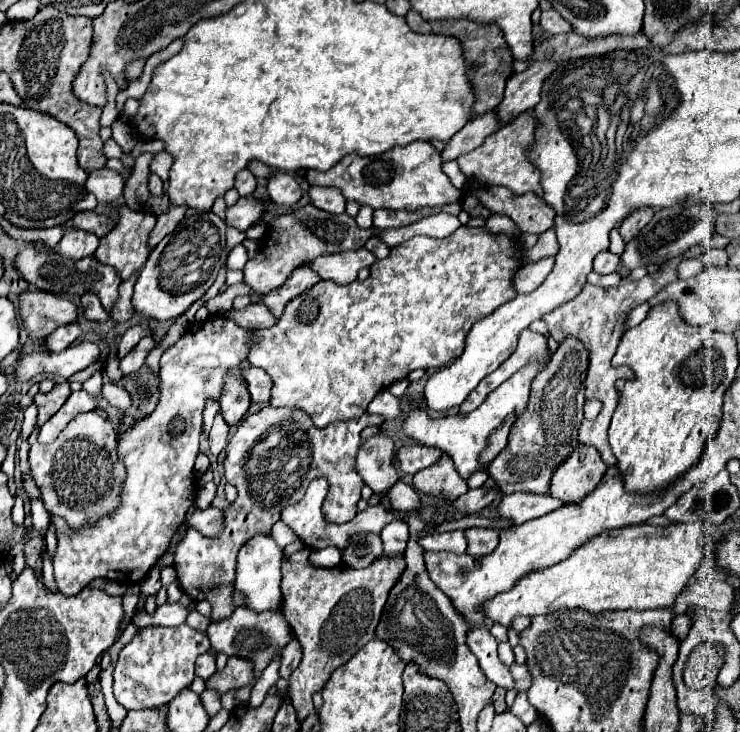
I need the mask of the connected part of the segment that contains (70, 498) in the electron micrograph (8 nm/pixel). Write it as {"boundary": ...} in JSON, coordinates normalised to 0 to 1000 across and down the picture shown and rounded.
{"boundary":[[[130,560],[103,568],[70,607],[46,604],[41,609],[41,637],[43,637],[43,653],[54,669],[54,683],[59,686],[59,694],[68,702],[84,705],[97,724],[108,724],[111,719],[127,719],[135,708],[157,699],[157,694],[165,689],[162,672],[170,656],[170,639],[159,623],[157,609],[159,609],[159,590]]]}

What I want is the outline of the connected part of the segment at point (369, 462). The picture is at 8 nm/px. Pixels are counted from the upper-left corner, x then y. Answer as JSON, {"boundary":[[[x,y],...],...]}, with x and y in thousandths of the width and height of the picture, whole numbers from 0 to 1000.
{"boundary":[[[519,587],[497,598],[484,612],[481,642],[508,675],[519,675],[532,658],[538,658],[538,645],[530,637],[530,623],[532,601]]]}

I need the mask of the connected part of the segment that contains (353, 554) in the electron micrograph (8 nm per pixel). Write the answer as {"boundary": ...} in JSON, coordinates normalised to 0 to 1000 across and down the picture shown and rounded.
{"boundary":[[[497,730],[497,735],[486,735],[486,740],[476,740],[465,757],[465,770],[495,776],[508,762],[516,760],[516,740],[514,732]]]}

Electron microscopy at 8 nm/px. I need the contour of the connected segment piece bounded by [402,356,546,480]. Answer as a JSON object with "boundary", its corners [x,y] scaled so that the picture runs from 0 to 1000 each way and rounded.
{"boundary":[[[735,486],[732,489],[719,489],[719,495],[714,495],[711,500],[705,500],[697,511],[692,511],[684,522],[678,522],[676,530],[665,533],[659,538],[659,544],[635,566],[614,566],[614,568],[581,568],[576,560],[559,560],[554,563],[546,577],[543,577],[543,587],[549,590],[551,598],[573,607],[573,609],[589,609],[595,615],[603,615],[616,637],[616,645],[632,656],[638,648],[651,642],[651,617],[659,609],[659,598],[668,587],[673,587],[681,574],[695,566],[697,571],[703,571],[711,563],[711,552],[714,552],[714,538],[716,538],[716,525],[719,519],[730,511],[730,505],[735,505]]]}

